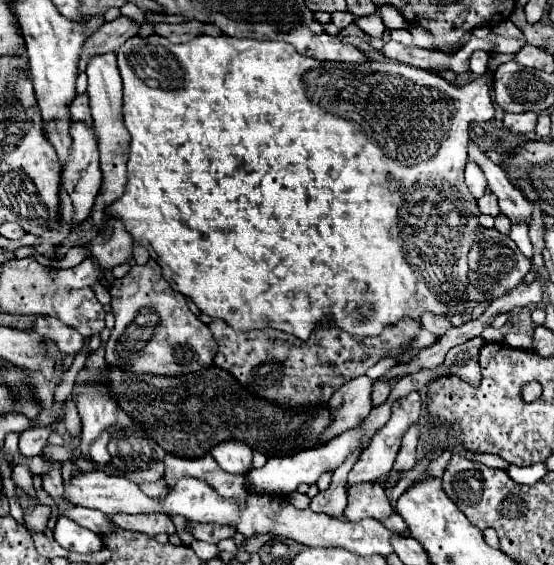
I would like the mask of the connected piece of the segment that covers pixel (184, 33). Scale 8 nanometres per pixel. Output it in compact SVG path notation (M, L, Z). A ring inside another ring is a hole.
M191 21L185 25L167 25L167 23L153 23L155 35L161 35L165 39L169 39L171 43L185 43L197 35L201 35L201 23Z

